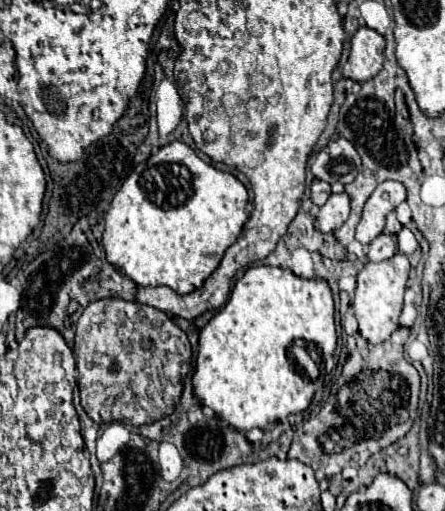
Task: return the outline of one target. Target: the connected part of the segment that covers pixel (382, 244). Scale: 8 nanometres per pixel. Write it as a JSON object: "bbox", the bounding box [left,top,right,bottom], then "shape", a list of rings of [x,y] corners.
{"bbox":[367,233,397,263],"shape":[[[381,233],[379,237],[375,237],[375,239],[369,243],[369,253],[367,253],[367,257],[369,257],[371,263],[379,263],[379,261],[385,261],[385,259],[393,257],[395,251],[397,251],[395,239],[393,239],[391,235]]]}

